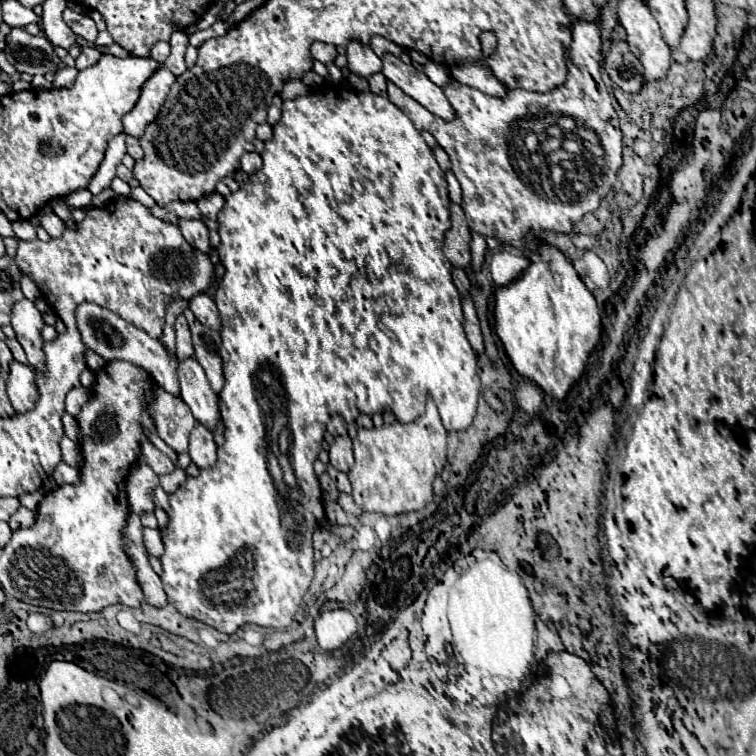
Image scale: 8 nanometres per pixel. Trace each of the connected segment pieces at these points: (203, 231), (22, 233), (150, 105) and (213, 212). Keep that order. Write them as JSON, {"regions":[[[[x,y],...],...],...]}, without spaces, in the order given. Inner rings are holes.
{"regions":[[[[179,218],[177,222],[181,234],[185,236],[185,240],[199,248],[201,252],[209,252],[211,246],[209,246],[209,230],[207,226],[201,222],[201,220],[187,220],[187,218]]],[[[17,220],[17,222],[13,224],[13,230],[15,230],[17,238],[27,238],[27,240],[35,240],[35,238],[37,238],[37,236],[35,236],[35,228],[33,228],[27,220]]],[[[159,68],[143,86],[141,96],[135,104],[135,108],[123,116],[123,126],[125,126],[125,134],[141,138],[145,128],[155,120],[155,116],[159,114],[171,84],[175,82],[175,76],[167,70],[167,68]]],[[[213,192],[213,194],[209,194],[209,196],[205,196],[203,200],[199,200],[197,202],[197,206],[201,208],[201,212],[207,216],[207,218],[215,218],[219,212],[221,212],[221,208],[223,208],[223,196],[219,194],[219,192]]]]}

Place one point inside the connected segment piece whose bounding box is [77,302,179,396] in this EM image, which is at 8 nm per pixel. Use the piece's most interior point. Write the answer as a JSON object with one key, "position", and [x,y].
{"position":[109,335]}

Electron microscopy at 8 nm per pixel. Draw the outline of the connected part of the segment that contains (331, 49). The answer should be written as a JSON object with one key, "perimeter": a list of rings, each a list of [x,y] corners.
{"perimeter":[[[313,42],[311,44],[311,54],[313,54],[315,60],[321,60],[323,64],[329,64],[329,62],[335,60],[337,50],[335,50],[335,46],[325,44],[325,42]]]}

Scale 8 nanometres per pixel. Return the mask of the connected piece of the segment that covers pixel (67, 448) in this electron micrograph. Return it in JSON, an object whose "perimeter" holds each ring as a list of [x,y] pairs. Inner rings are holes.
{"perimeter":[[[67,436],[61,438],[61,452],[63,452],[63,462],[69,466],[81,466],[81,450],[79,444],[69,440]]]}

